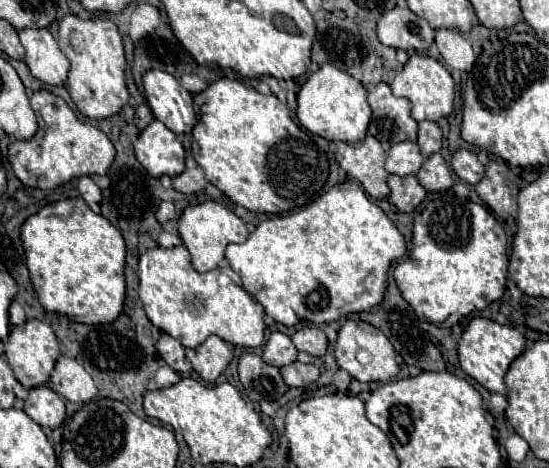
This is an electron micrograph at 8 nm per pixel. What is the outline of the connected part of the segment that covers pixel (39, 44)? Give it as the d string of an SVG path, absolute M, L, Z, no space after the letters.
M20 29L20 43L26 49L26 65L32 75L48 85L64 85L70 63L48 29Z

